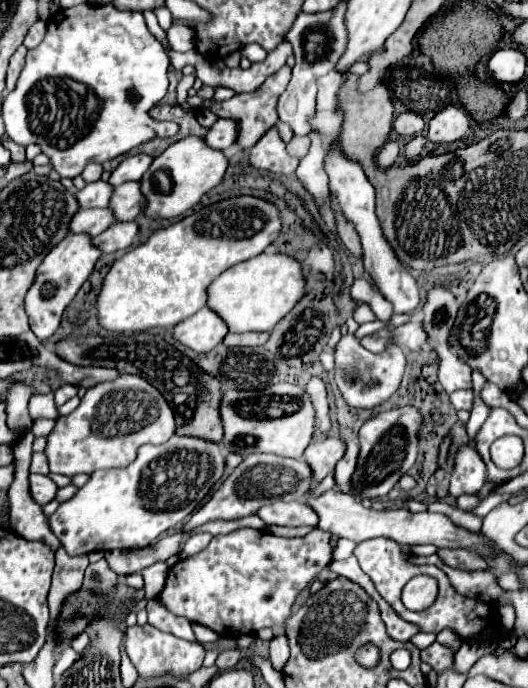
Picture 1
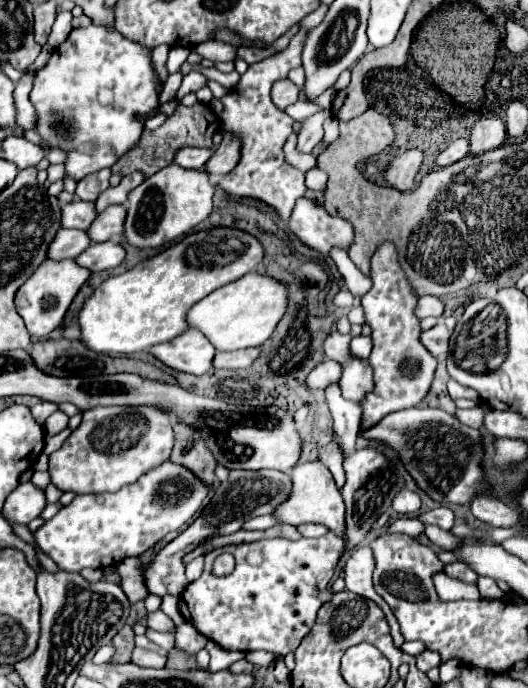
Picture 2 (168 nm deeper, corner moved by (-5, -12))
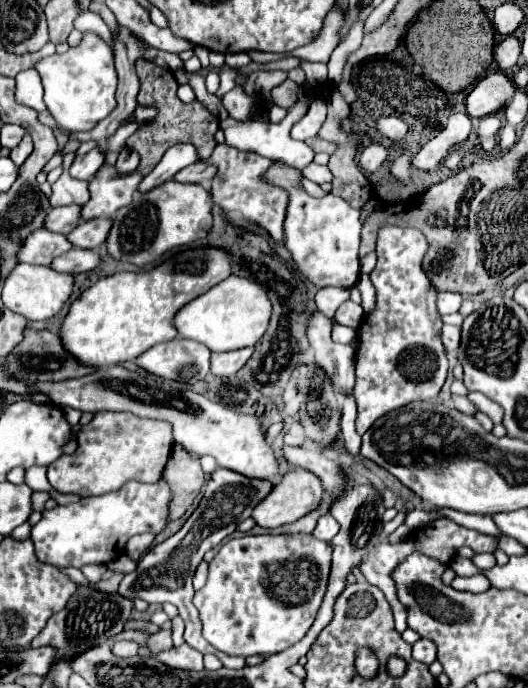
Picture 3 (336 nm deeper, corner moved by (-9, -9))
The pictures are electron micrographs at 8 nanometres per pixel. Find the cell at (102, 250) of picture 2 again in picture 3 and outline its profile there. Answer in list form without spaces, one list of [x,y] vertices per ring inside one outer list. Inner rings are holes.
[[[70,249],[70,253],[62,253],[60,257],[56,257],[50,267],[56,269],[58,273],[72,273],[72,275],[78,275],[78,273],[86,273],[86,271],[92,271],[96,265],[100,263],[100,257],[96,251],[90,251],[90,249]]]

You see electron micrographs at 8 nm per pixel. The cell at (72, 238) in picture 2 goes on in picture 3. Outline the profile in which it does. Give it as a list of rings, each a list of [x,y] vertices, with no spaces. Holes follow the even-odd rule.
[[[38,229],[36,233],[28,235],[28,241],[20,247],[18,263],[30,263],[30,265],[50,265],[50,261],[66,251],[70,251],[72,245],[68,239],[60,233],[52,233],[46,229]]]

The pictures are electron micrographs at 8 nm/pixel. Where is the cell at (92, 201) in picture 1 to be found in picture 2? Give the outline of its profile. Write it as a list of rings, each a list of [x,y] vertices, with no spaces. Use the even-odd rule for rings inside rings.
[[[74,200],[66,206],[62,206],[62,226],[64,228],[82,228],[88,230],[88,224],[96,220],[98,212],[94,208],[94,202]]]

